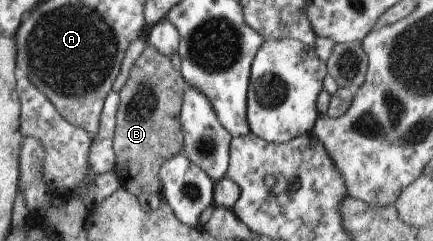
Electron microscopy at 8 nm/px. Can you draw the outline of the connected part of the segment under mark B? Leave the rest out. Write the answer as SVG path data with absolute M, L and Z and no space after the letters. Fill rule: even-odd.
M149 44L132 60L127 81L117 93L119 103L112 137L113 169L125 192L135 197L143 193L159 195L161 164L181 149L178 117L186 83L181 73L171 66L169 57L155 51Z

